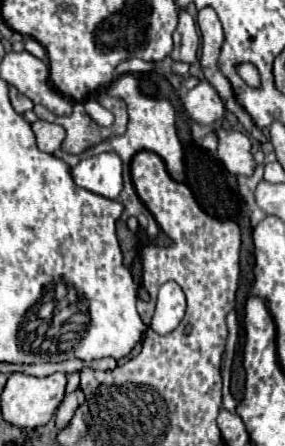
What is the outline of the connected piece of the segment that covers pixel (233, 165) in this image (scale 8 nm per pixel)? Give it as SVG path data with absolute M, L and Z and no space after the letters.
M217 128L213 130L219 146L217 146L217 158L225 164L225 168L231 174L253 174L255 162L251 156L251 138L237 130L225 130Z

